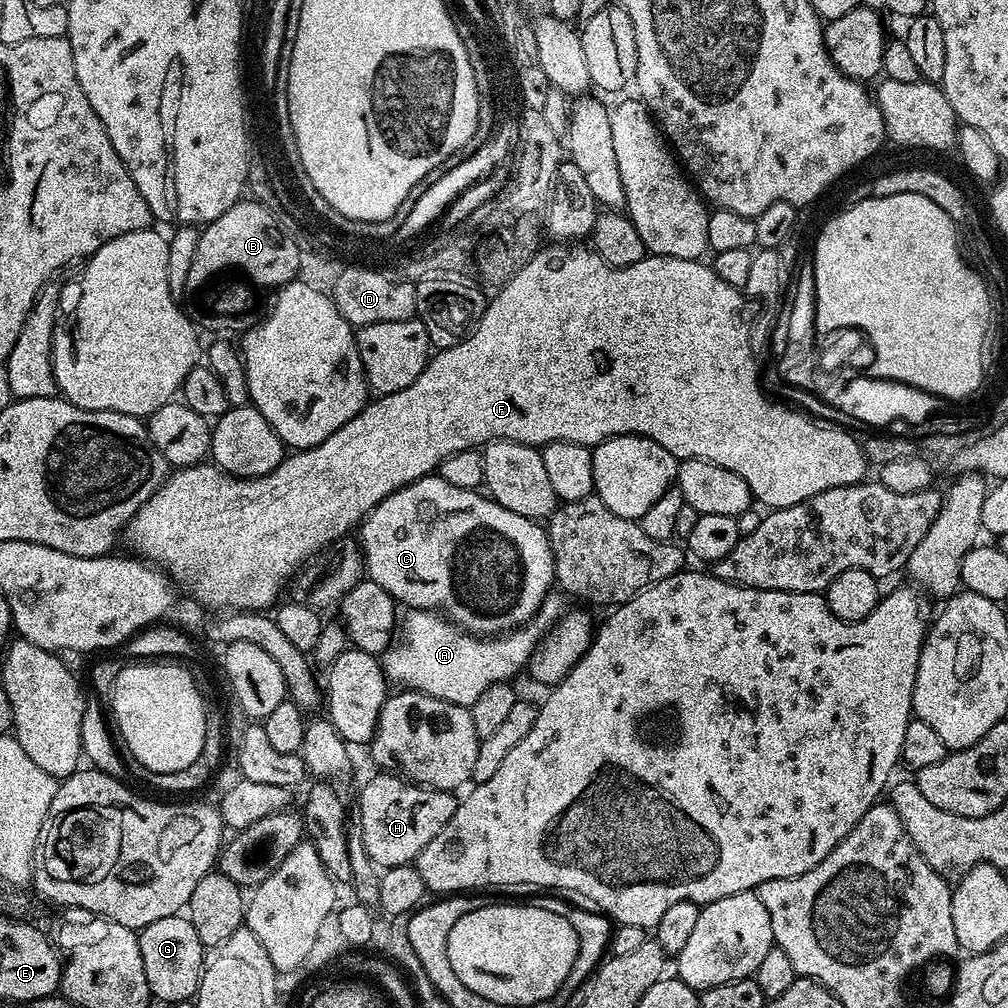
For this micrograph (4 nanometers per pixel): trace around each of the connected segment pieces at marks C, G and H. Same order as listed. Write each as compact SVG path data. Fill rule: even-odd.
M439 474L424 476L405 488L400 488L394 494L387 496L374 510L360 521L358 525L358 543L364 550L364 566L367 579L374 581L382 590L386 590L392 599L401 605L409 604L412 610L423 610L426 612L439 612L441 616L449 619L465 632L471 632L473 636L491 638L501 634L507 634L513 628L527 625L529 621L539 612L542 602L554 588L556 579L556 567L552 557L552 543L548 540L548 533L537 521L526 518L522 514L514 514L514 510L506 510L498 501L481 494L476 490L462 490L458 486L450 486Z
M177 914L170 918L158 918L150 926L139 929L142 966L146 966L146 982L153 997L165 1000L168 1006L175 1006L183 1000L192 1000L200 985L200 975L204 973L204 943L198 938L187 915Z
M388 770L377 773L365 782L360 792L358 822L362 826L366 854L381 869L412 864L416 855L436 837L438 830L454 818L457 797L452 792L411 783L400 774L391 776L393 773Z

